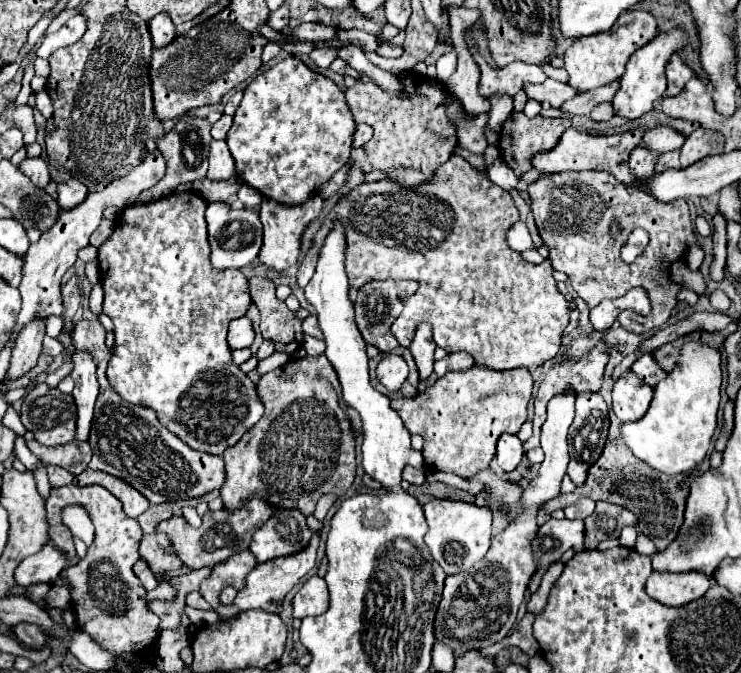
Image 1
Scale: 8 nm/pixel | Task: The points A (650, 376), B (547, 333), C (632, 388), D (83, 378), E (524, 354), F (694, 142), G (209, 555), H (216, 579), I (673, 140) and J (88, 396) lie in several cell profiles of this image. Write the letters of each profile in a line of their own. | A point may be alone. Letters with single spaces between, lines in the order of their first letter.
A
B E
C
D J
F
G
H
I

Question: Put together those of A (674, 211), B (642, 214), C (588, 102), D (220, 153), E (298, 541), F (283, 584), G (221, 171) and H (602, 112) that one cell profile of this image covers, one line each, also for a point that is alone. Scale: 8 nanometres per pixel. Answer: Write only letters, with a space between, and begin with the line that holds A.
A B
C
D G
E
F
H

